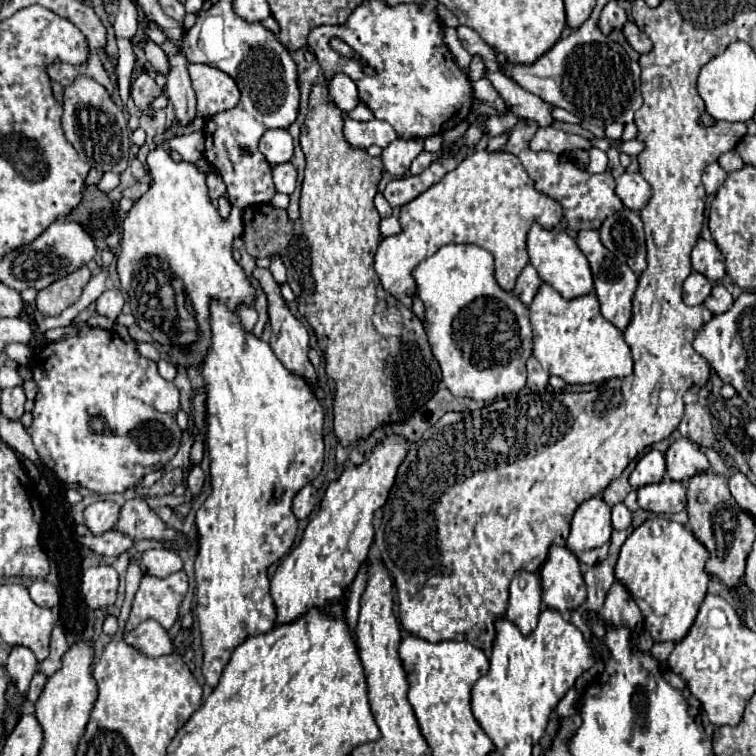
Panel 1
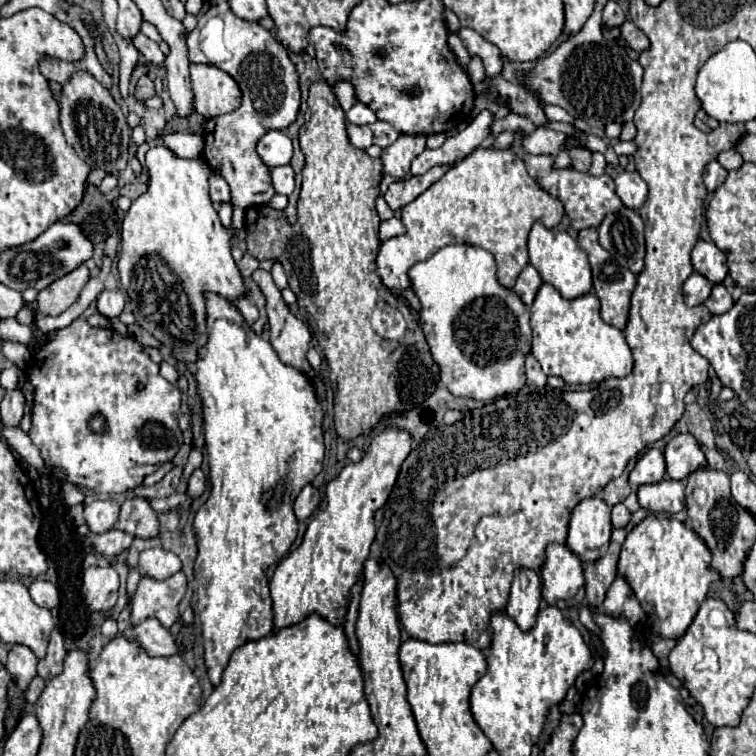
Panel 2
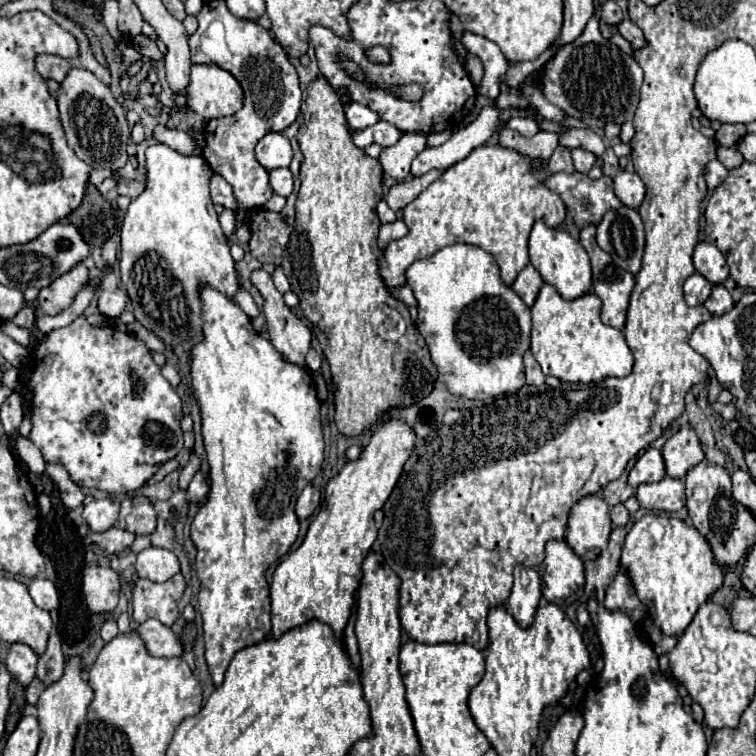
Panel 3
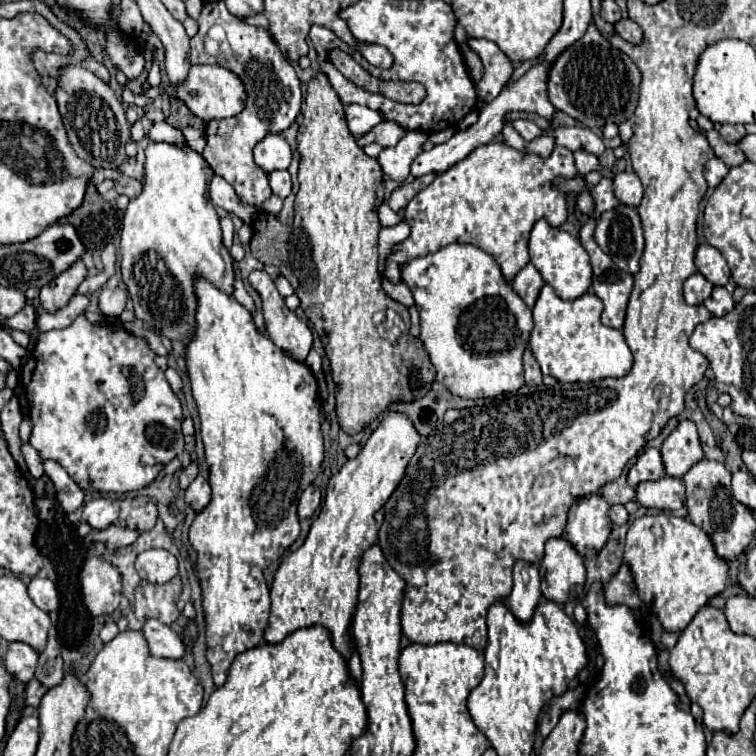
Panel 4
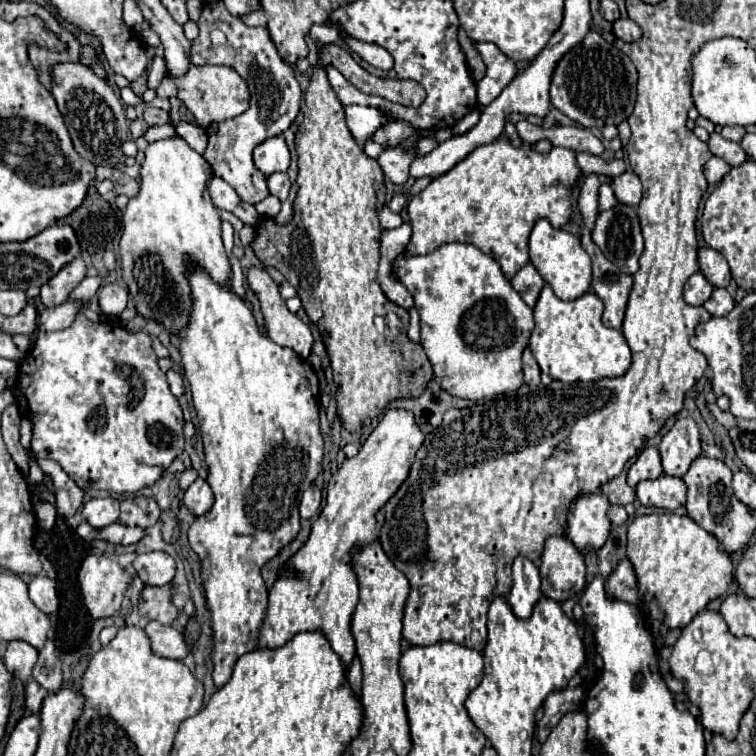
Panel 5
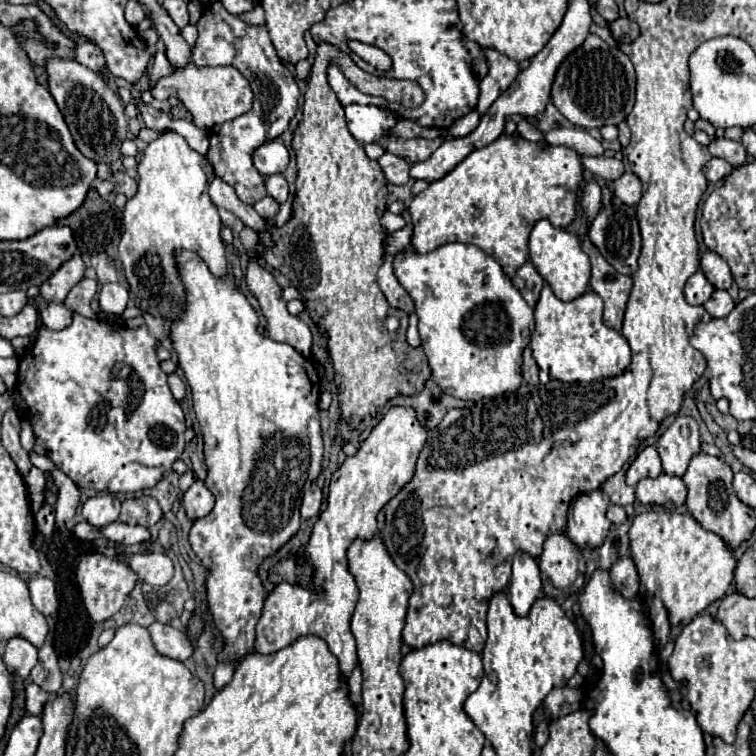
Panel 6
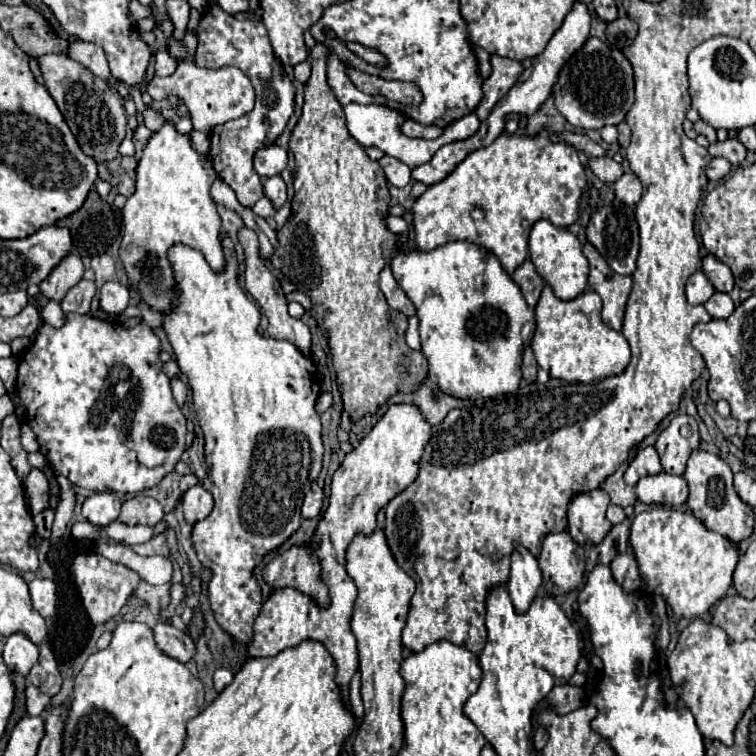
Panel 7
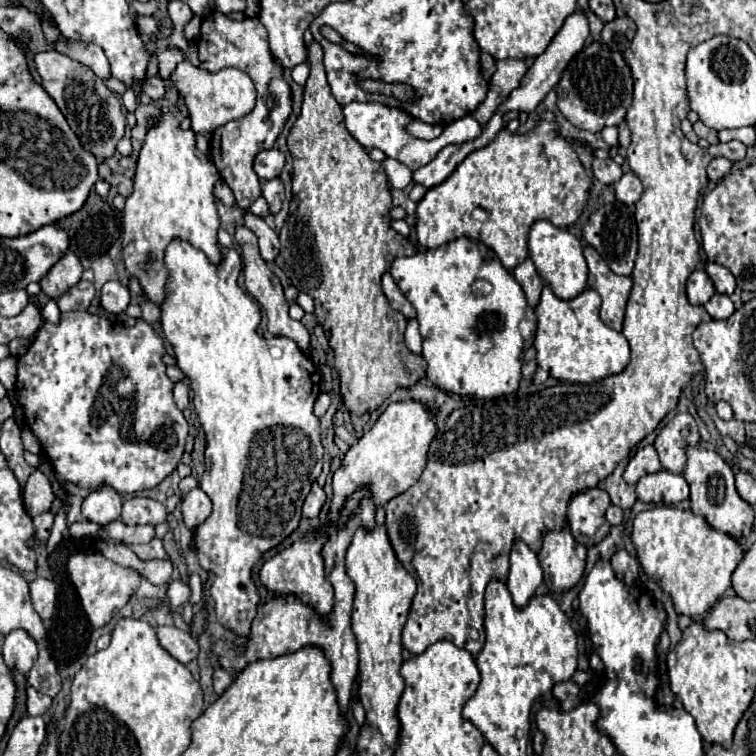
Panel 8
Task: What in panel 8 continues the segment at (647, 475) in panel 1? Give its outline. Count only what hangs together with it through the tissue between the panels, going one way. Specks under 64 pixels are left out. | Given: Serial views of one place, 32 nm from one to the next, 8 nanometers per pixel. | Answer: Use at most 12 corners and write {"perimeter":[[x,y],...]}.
{"perimeter":[[654,446],[634,452],[624,480],[636,484],[644,474],[662,470]]}

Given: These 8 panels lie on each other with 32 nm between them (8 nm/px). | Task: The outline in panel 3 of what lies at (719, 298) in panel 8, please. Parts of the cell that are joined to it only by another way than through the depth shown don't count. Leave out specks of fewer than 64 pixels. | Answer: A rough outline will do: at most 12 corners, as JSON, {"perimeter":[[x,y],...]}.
{"perimeter":[[714,286],[704,306],[722,316],[734,308],[734,300],[724,286]]}

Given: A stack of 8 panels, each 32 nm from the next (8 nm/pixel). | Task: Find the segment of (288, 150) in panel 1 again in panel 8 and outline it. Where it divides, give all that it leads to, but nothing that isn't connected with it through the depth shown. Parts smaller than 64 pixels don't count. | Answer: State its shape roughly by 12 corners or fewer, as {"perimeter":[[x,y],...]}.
{"perimeter":[[264,150],[254,160],[260,180],[274,180],[284,168],[284,154]]}

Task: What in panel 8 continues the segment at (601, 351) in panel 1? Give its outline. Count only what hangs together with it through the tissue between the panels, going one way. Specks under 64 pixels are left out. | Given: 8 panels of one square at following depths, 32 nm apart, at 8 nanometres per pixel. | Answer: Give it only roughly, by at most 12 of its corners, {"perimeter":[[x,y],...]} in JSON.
{"perimeter":[[600,294],[536,306],[538,366],[562,382],[618,374],[628,340],[600,318]]}

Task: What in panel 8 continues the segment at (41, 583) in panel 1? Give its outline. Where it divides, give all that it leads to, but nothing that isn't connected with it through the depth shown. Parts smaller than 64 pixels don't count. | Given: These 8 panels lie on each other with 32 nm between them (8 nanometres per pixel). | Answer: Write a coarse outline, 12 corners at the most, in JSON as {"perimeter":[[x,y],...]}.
{"perimeter":[[52,580],[30,582],[30,598],[42,620],[56,608],[56,586]]}

